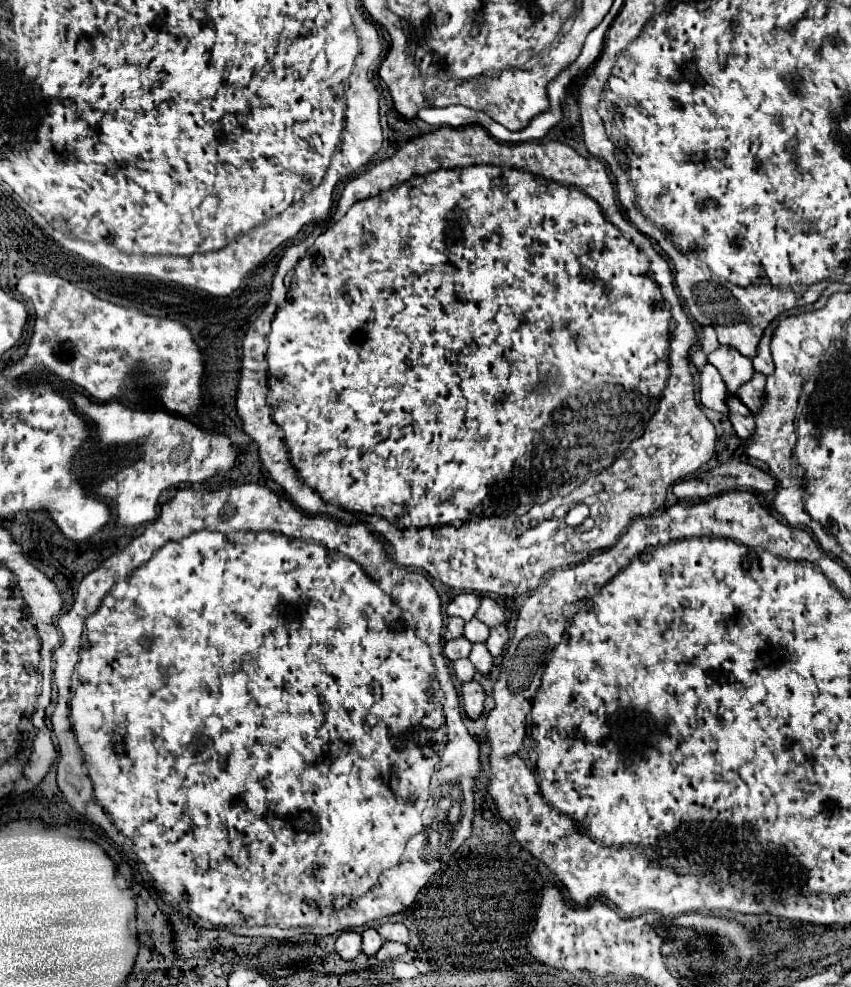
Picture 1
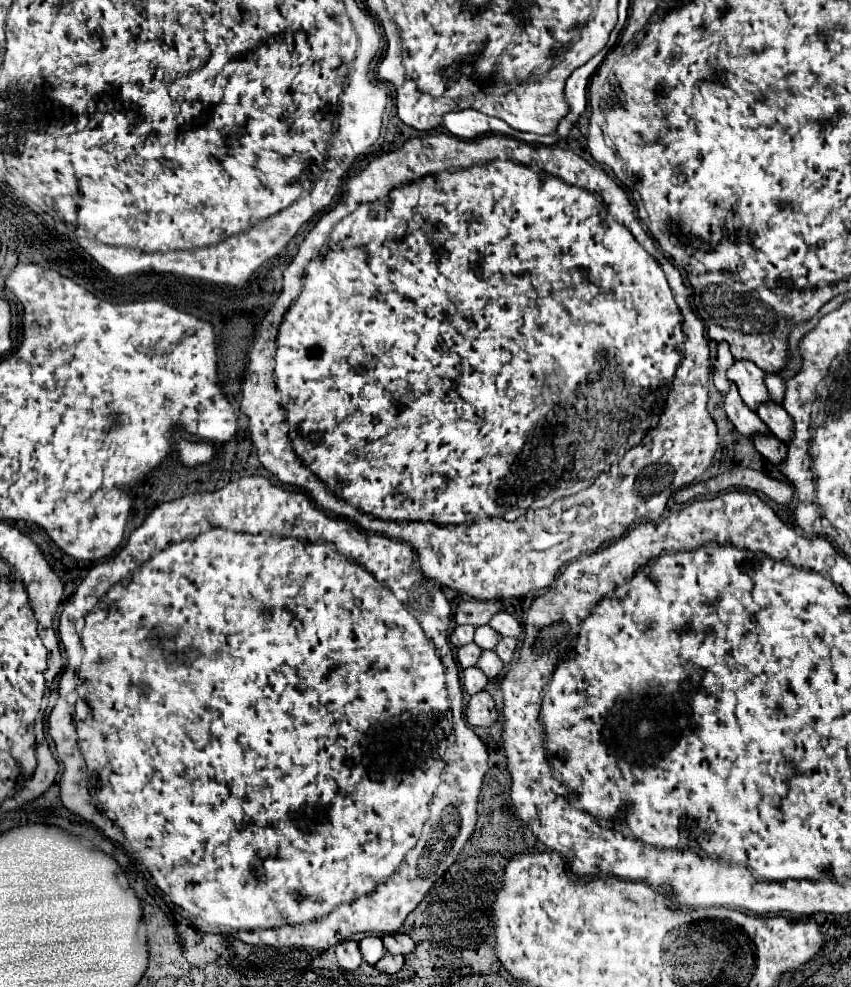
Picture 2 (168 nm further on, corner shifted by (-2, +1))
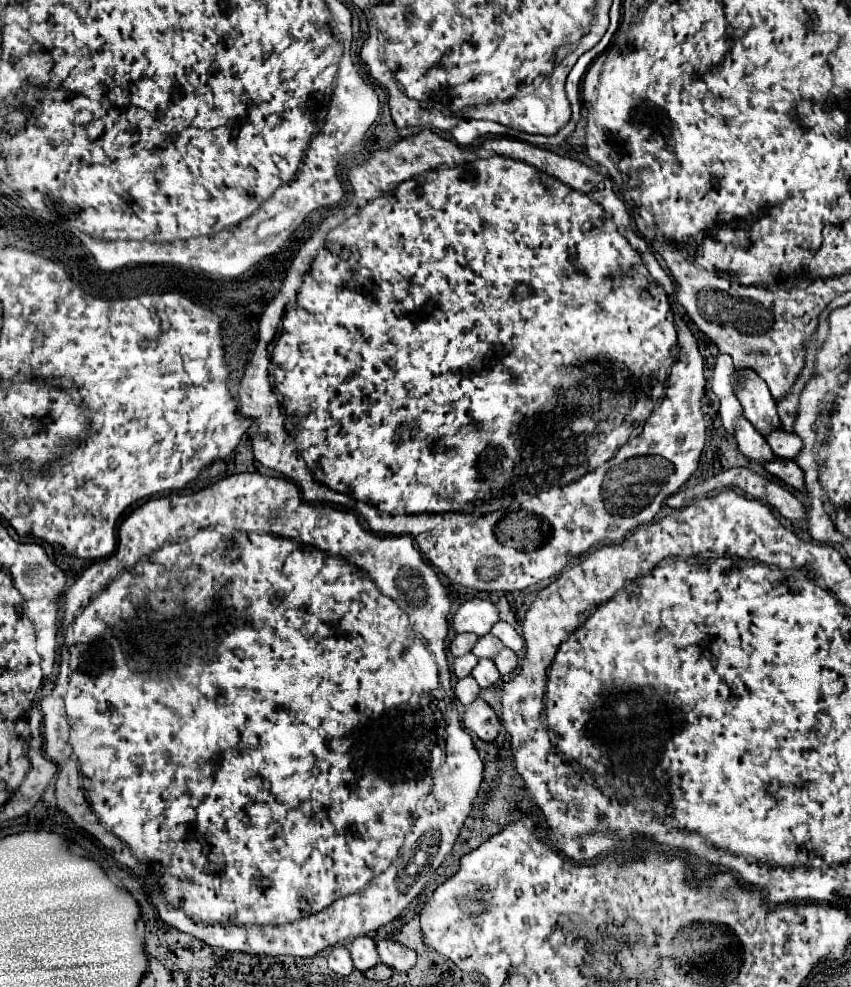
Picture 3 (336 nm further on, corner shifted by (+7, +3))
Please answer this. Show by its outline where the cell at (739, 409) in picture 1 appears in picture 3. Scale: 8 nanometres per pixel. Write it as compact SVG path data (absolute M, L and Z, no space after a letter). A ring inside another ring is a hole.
M774 458L774 460L766 460L764 468L778 476L780 480L784 480L788 486L794 486L796 490L804 492L804 474L802 470L792 462L792 460L784 460L784 458Z

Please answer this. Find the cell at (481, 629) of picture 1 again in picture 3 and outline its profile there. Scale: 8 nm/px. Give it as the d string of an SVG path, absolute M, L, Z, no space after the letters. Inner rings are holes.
M484 634L484 636L480 636L478 642L474 644L472 652L474 652L478 658L494 658L502 648L504 648L504 646L502 646L502 642L500 642L496 636Z

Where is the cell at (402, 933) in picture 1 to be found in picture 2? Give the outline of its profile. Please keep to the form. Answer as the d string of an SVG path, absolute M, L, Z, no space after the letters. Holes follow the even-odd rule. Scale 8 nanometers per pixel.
M385 934L383 936L383 944L385 944L385 950L389 954L401 954L401 956L407 956L415 950L415 942L407 936L407 934Z

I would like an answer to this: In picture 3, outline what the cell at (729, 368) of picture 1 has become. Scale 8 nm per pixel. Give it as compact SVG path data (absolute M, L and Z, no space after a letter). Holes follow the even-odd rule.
M740 368L734 372L734 390L736 398L742 404L744 418L752 422L752 426L760 434L768 434L774 428L780 428L780 418L776 414L774 398L764 380L758 378L754 370Z

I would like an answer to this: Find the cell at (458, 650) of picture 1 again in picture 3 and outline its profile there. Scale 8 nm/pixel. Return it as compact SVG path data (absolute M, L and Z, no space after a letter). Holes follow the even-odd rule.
M472 652L454 658L454 674L456 674L458 678L468 676L468 674L472 672L472 668L476 666L476 662L478 662L478 658L476 658Z

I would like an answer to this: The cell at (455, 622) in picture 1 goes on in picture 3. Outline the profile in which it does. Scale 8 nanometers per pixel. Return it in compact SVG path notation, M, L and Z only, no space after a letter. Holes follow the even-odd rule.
M472 632L456 634L456 636L452 638L452 642L450 642L450 652L452 652L454 656L460 656L460 654L470 652L472 646L474 646L474 642L476 642L476 638L478 638L478 636L472 634Z

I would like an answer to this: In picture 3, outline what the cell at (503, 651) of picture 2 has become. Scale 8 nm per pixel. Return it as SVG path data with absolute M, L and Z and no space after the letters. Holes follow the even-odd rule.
M502 648L500 654L494 658L494 664L496 664L498 672L500 672L502 676L506 676L506 674L510 674L510 672L518 666L518 656L516 656L516 652L512 652L510 648Z

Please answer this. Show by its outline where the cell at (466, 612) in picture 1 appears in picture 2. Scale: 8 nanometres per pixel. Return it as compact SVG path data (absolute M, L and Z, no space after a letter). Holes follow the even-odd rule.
M469 600L461 602L455 612L455 622L461 624L471 624L471 626L483 626L489 624L491 616L497 614L501 606L497 602L481 602L481 600Z

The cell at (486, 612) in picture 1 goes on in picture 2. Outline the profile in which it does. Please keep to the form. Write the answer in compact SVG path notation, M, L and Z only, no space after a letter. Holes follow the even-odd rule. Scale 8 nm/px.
M499 612L497 616L493 616L489 626L493 626L493 630L497 630L501 636L509 636L509 638L521 636L521 624L509 612Z

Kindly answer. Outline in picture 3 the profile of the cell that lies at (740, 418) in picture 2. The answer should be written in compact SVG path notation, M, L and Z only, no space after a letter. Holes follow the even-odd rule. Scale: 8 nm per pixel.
M738 416L734 420L734 438L738 440L740 452L756 462L764 462L764 458L774 456L766 438L744 416Z

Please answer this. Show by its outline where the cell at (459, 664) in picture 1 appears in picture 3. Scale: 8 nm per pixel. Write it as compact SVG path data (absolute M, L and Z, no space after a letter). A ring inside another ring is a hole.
M468 676L468 678L460 678L460 680L458 680L458 684L456 684L454 692L456 692L458 700L466 706L466 704L470 704L470 702L478 696L480 686L476 684L476 680L474 680L472 676Z

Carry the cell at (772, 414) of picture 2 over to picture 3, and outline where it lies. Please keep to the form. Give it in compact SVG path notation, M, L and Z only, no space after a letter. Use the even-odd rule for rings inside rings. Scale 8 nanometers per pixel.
M778 428L776 434L768 434L766 436L766 442L770 444L770 448L774 450L776 456L782 456L782 458L794 458L794 454L800 452L800 438L796 434L790 434L786 432L784 428Z

